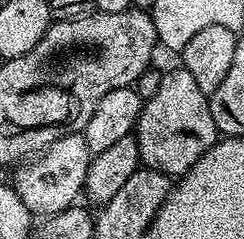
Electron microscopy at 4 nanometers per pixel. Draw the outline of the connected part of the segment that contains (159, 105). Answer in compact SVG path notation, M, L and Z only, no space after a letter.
M177 69L162 74L158 93L141 106L134 138L140 150L141 164L169 177L187 173L217 143L218 132L208 116L208 100L188 71Z

